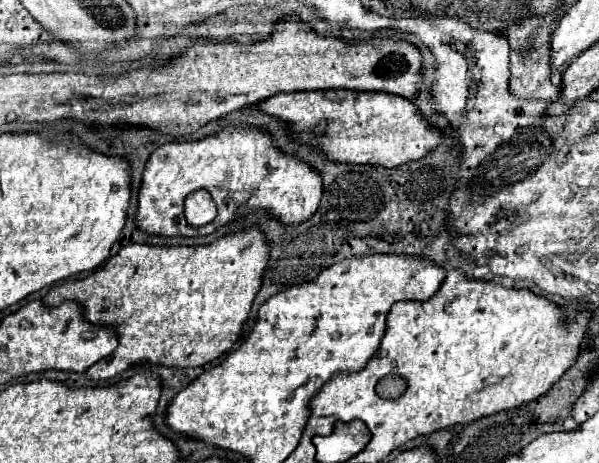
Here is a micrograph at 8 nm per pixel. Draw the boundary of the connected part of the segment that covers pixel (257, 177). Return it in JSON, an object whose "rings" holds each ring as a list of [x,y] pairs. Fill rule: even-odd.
{"rings":[[[230,126],[228,130],[224,128],[220,134],[198,142],[160,146],[146,162],[134,222],[138,230],[156,236],[206,236],[228,224],[230,212],[236,212],[238,208],[232,194],[242,190],[254,192],[248,202],[248,210],[264,210],[282,226],[296,226],[316,214],[322,198],[322,180],[318,180],[318,172],[302,160],[282,154],[274,146],[270,134],[260,128]],[[194,190],[208,190],[218,208],[218,218],[210,226],[192,228],[186,224],[184,198]]]}

